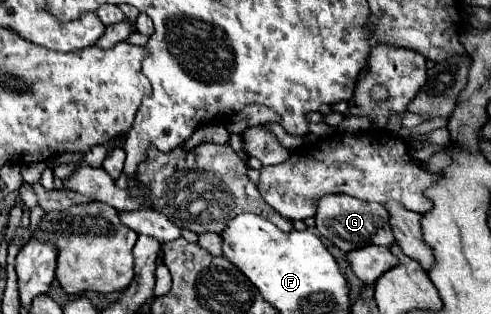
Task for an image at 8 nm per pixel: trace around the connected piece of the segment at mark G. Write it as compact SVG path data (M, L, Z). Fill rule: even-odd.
M324 195L318 201L318 211L314 215L316 229L324 239L336 245L342 251L352 251L362 245L392 245L394 235L388 223L386 209L380 203L366 203L358 201L348 195Z

